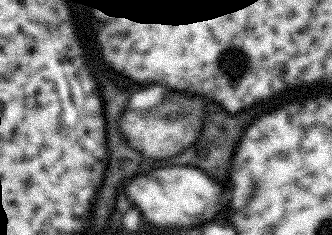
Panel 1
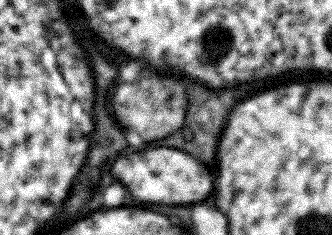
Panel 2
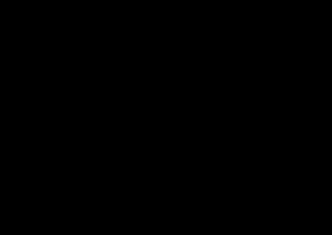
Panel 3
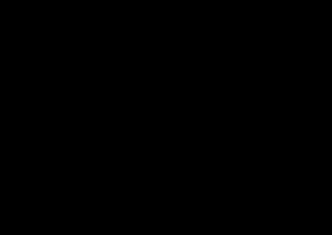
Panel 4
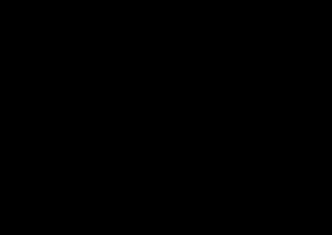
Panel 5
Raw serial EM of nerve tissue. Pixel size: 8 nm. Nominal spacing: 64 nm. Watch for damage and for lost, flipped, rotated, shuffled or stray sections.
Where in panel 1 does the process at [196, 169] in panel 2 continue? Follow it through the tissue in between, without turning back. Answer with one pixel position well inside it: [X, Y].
[166, 198]

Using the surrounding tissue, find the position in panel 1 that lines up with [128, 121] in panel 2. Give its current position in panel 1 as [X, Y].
[139, 142]

